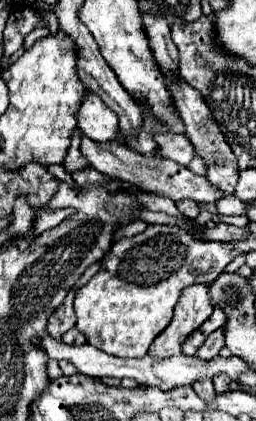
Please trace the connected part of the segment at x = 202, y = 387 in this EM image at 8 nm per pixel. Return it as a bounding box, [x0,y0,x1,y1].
[194,380,216,402]

